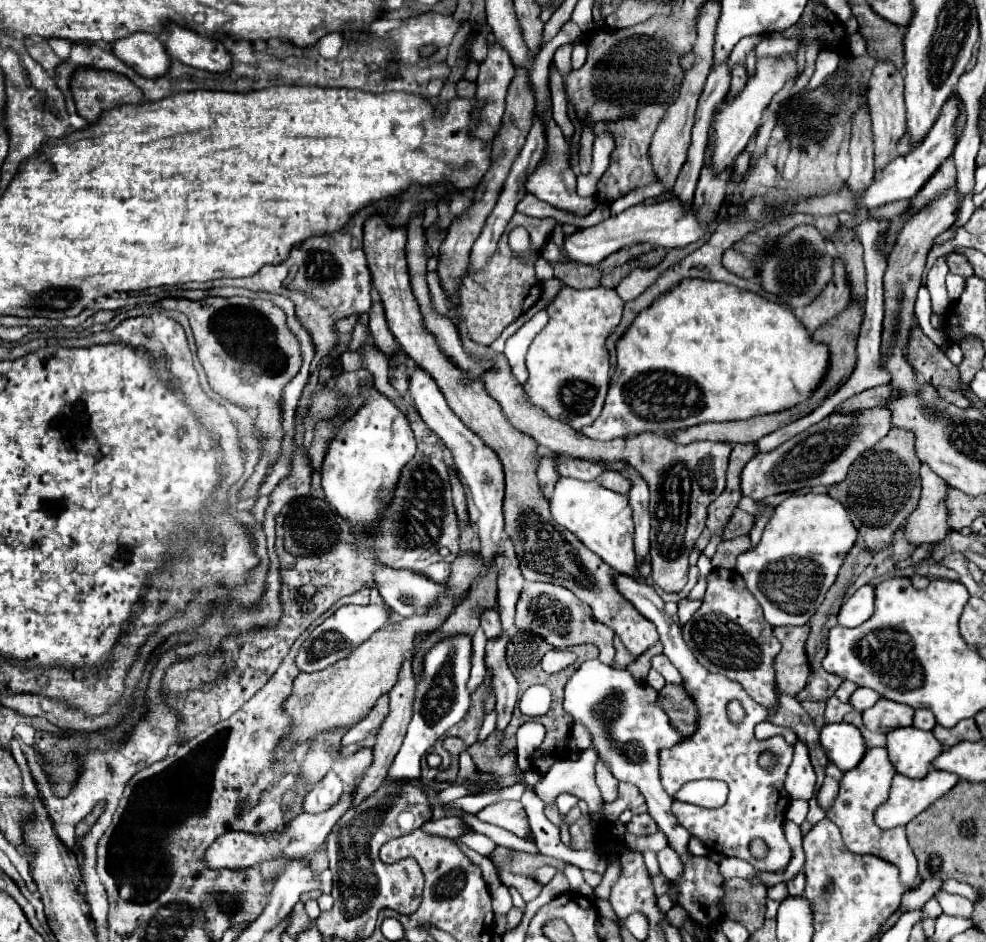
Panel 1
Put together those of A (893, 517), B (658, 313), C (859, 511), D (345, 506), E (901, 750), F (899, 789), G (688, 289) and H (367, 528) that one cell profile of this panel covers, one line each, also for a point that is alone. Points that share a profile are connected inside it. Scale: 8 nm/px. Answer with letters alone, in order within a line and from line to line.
A C
B G
D H
E
F

